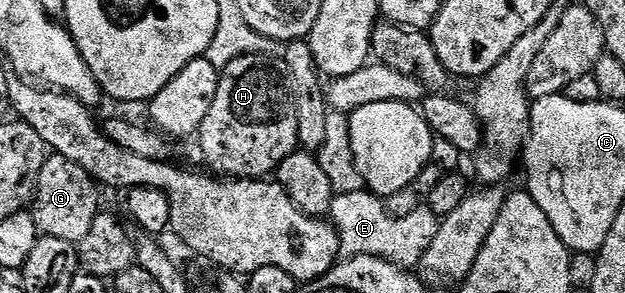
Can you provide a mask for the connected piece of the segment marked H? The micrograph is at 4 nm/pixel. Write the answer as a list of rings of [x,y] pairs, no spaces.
[[[246,53],[233,59],[220,72],[213,107],[209,107],[209,115],[205,115],[205,123],[201,123],[197,134],[203,161],[212,169],[208,169],[212,174],[227,179],[267,179],[288,155],[300,148],[294,91],[290,89],[288,74],[283,73],[275,60],[266,53]]]

